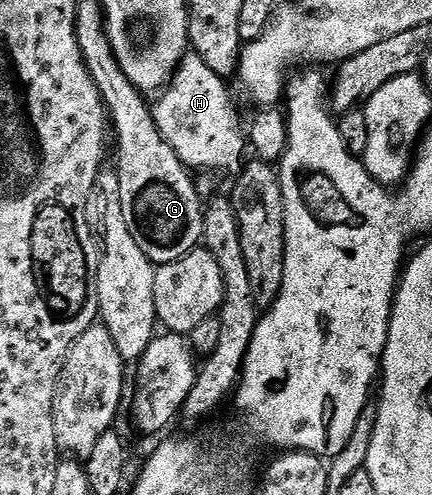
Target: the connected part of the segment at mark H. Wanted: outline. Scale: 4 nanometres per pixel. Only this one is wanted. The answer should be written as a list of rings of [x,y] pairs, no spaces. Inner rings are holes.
[[[194,53],[184,55],[175,70],[175,76],[165,90],[154,100],[151,112],[161,129],[161,137],[177,153],[183,166],[199,171],[231,171],[244,166],[245,129],[239,125],[239,117],[231,104],[228,84],[220,75],[213,73],[205,61]]]

